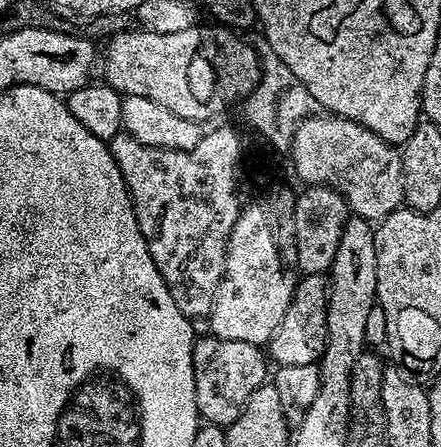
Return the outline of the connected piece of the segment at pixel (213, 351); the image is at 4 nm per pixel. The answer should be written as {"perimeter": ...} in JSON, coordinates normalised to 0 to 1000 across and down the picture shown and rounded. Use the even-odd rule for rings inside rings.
{"perimeter":[[[474,747],[451,749],[440,765],[435,819],[444,855],[444,908],[451,933],[469,949],[510,953],[535,940],[544,917],[580,870],[605,857],[605,799],[571,765],[517,765]]]}

